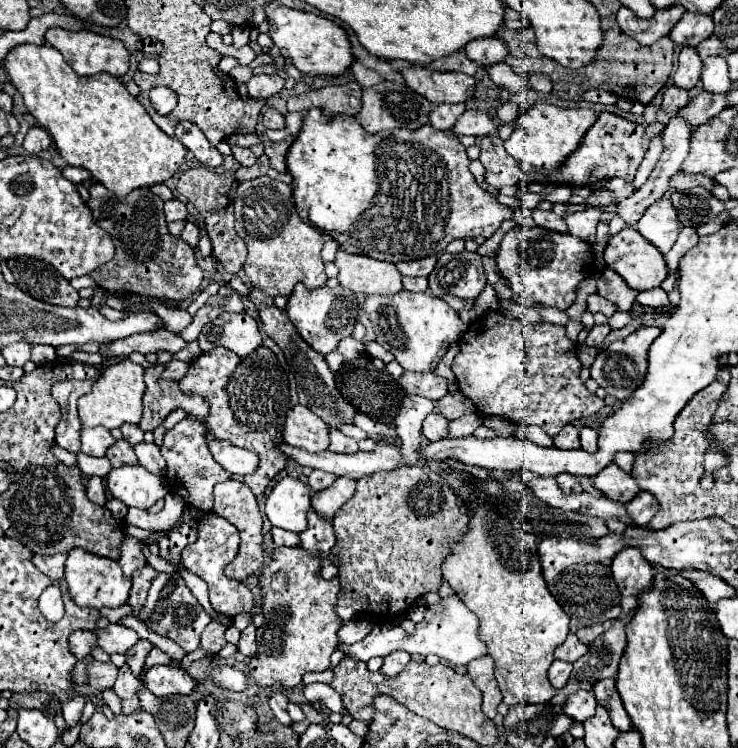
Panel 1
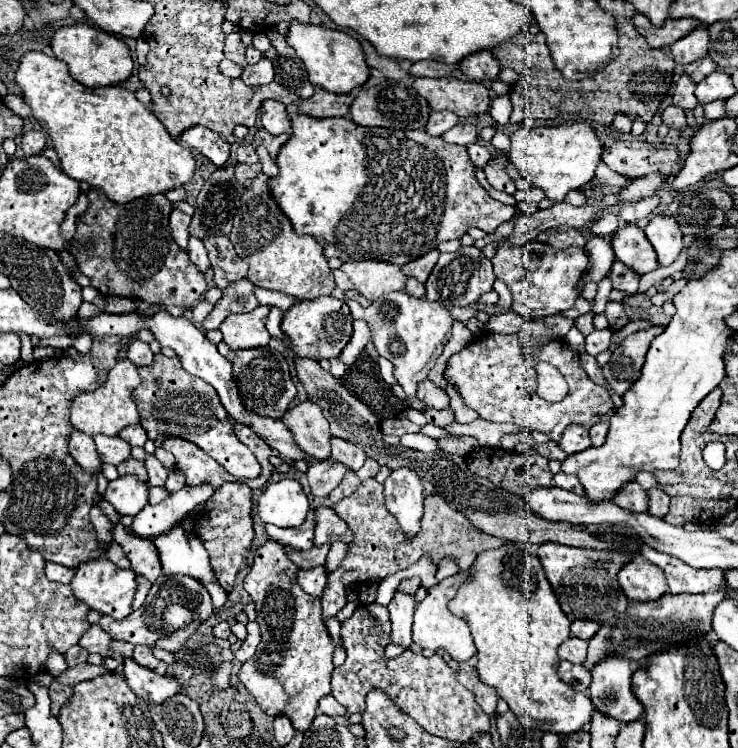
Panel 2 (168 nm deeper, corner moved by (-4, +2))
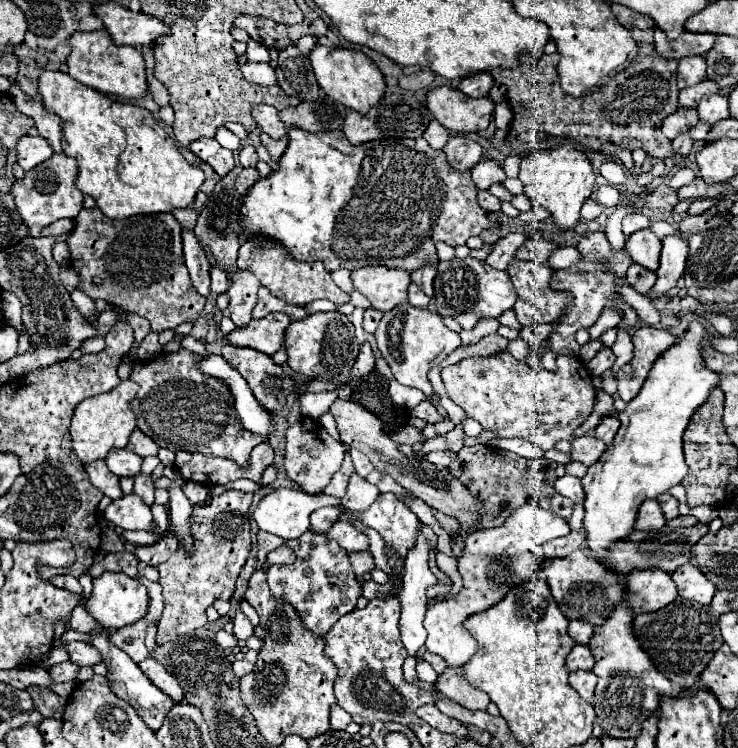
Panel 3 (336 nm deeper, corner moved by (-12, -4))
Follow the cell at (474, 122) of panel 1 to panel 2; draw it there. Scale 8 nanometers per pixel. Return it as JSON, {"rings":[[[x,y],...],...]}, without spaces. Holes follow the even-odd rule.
{"rings":[[[456,124],[454,128],[442,134],[442,138],[448,144],[460,144],[460,146],[468,146],[476,142],[476,136],[478,136],[478,128],[474,124]]]}

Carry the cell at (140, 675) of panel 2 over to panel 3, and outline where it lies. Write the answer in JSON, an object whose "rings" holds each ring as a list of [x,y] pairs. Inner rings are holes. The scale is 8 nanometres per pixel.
{"rings":[[[92,630],[92,638],[90,638],[88,642],[90,642],[94,648],[98,648],[98,652],[102,654],[102,662],[104,662],[106,668],[108,668],[106,678],[108,678],[108,682],[110,682],[112,692],[114,692],[116,696],[120,696],[122,700],[126,700],[132,708],[136,708],[138,716],[140,716],[144,722],[148,722],[148,728],[152,728],[154,732],[158,732],[160,726],[162,726],[162,720],[166,718],[166,714],[168,714],[168,710],[174,706],[174,702],[168,700],[168,696],[166,696],[164,692],[160,692],[160,688],[156,688],[156,686],[144,676],[144,672],[138,668],[136,662],[132,662],[132,658],[130,658],[126,652],[122,652],[118,646],[114,646],[114,644],[110,642],[110,636],[108,636],[106,632],[96,632],[96,630]]]}

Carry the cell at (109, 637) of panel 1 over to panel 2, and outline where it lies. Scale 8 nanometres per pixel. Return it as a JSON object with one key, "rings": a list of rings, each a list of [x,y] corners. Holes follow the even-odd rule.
{"rings":[[[92,624],[90,630],[80,638],[78,642],[82,648],[86,648],[88,652],[98,652],[102,656],[112,656],[110,644],[112,644],[112,636],[104,630],[100,630],[98,624]]]}

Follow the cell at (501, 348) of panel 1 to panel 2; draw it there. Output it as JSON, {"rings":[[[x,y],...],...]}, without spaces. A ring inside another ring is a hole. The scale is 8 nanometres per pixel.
{"rings":[[[484,334],[470,342],[464,350],[452,354],[446,364],[446,380],[452,382],[464,402],[474,408],[480,418],[490,422],[512,422],[526,430],[544,432],[550,440],[558,442],[564,428],[570,424],[588,426],[596,414],[610,414],[614,402],[606,388],[588,380],[580,366],[580,354],[572,350],[562,338],[550,340],[536,350],[536,356],[528,360],[522,354],[518,334]],[[548,362],[556,366],[568,382],[568,396],[562,402],[546,402],[536,394],[536,364]]]}

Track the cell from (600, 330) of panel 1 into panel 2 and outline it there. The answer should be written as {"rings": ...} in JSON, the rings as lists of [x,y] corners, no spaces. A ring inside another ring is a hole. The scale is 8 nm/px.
{"rings":[[[610,328],[594,330],[592,334],[586,336],[586,352],[592,354],[592,356],[604,352],[610,346],[610,338],[612,338],[612,330]]]}

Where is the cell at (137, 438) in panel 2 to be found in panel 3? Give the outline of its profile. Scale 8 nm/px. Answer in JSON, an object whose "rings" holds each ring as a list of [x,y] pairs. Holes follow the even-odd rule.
{"rings":[[[134,430],[134,432],[132,432],[126,448],[132,450],[132,452],[136,452],[136,454],[140,454],[142,458],[152,456],[152,454],[158,454],[158,450],[160,450],[160,448],[156,446],[156,442],[154,442],[152,438],[148,438],[148,436],[146,436],[144,432],[140,432],[140,430]]]}

